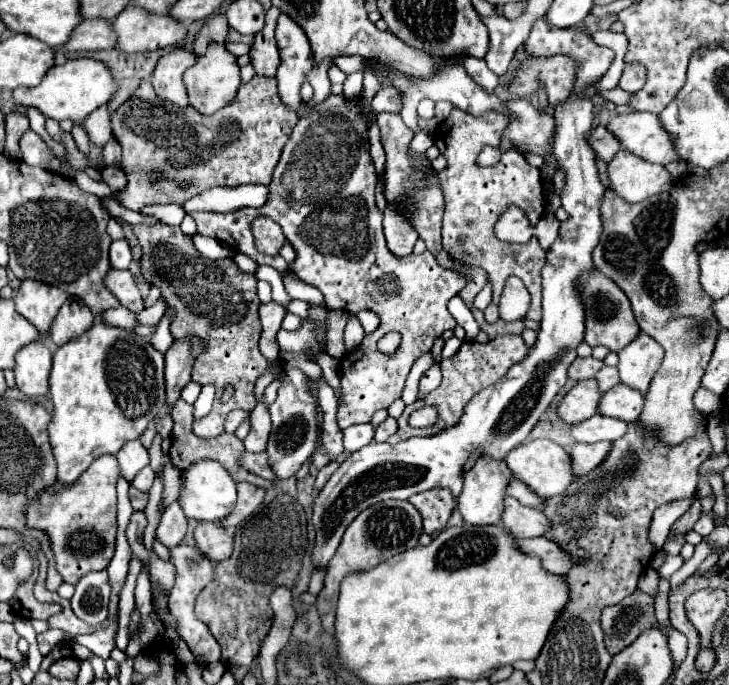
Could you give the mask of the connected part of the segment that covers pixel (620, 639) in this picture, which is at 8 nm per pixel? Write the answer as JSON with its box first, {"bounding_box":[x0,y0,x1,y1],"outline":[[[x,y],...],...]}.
{"bounding_box":[601,592,657,654],"outline":[[[633,592],[623,602],[607,606],[601,612],[601,628],[605,632],[605,646],[611,654],[629,646],[643,630],[657,624],[653,596]]]}

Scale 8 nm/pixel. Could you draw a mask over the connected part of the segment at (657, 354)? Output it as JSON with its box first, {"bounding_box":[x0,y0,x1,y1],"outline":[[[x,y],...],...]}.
{"bounding_box":[619,332,663,394],"outline":[[[645,332],[637,336],[627,348],[619,352],[619,378],[621,384],[645,394],[663,360],[663,348]]]}

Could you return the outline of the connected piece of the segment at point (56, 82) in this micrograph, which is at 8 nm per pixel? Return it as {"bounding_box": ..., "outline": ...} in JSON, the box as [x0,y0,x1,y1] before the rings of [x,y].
{"bounding_box":[13,58,115,122],"outline":[[[75,58],[75,60],[67,60],[65,64],[51,66],[39,86],[15,88],[13,104],[15,106],[33,106],[45,118],[53,118],[57,122],[61,122],[61,120],[81,122],[93,110],[97,110],[101,104],[107,104],[113,98],[113,94],[115,94],[115,82],[103,62],[97,62],[91,58]]]}

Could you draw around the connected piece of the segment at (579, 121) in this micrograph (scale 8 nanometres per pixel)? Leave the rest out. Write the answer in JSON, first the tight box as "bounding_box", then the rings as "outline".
{"bounding_box":[311,18,615,568],"outline":[[[539,18],[533,24],[533,30],[529,34],[529,38],[525,40],[527,50],[535,56],[555,56],[555,54],[565,54],[571,56],[573,60],[579,62],[579,72],[577,72],[577,80],[575,80],[575,88],[571,92],[571,96],[559,104],[555,108],[555,118],[557,118],[557,138],[555,138],[555,158],[561,166],[561,170],[565,172],[565,184],[561,190],[561,206],[569,212],[569,220],[561,224],[559,230],[559,238],[553,242],[553,246],[547,250],[547,268],[543,268],[543,320],[541,320],[541,330],[537,334],[537,342],[535,346],[529,348],[527,356],[513,364],[509,368],[509,372],[493,386],[487,386],[485,390],[477,392],[475,398],[471,398],[463,410],[463,416],[459,418],[459,422],[451,428],[441,430],[435,436],[415,436],[409,440],[403,440],[399,444],[377,444],[371,442],[365,448],[357,450],[357,454],[351,454],[341,466],[339,470],[327,480],[327,484],[323,486],[323,490],[317,494],[315,502],[313,502],[313,524],[315,524],[315,548],[311,550],[311,562],[313,568],[327,568],[329,560],[333,558],[343,532],[347,530],[347,526],[353,522],[353,518],[363,512],[365,508],[369,508],[371,504],[377,504],[381,500],[407,500],[423,490],[431,490],[431,488],[449,488],[455,496],[461,492],[463,488],[463,468],[465,462],[479,452],[479,456],[491,456],[493,460],[503,460],[507,456],[507,452],[511,452],[511,448],[517,448],[519,444],[523,444],[531,432],[531,428],[539,422],[539,418],[543,416],[543,412],[547,410],[547,406],[551,404],[551,400],[557,396],[559,386],[563,386],[567,382],[567,370],[571,366],[571,360],[575,360],[577,352],[577,344],[583,340],[583,304],[579,300],[579,294],[575,290],[575,280],[589,268],[593,268],[593,260],[591,260],[591,252],[595,248],[595,244],[599,242],[599,236],[603,232],[603,224],[601,224],[601,212],[599,212],[599,198],[603,198],[605,186],[599,180],[599,172],[597,172],[597,164],[595,164],[595,154],[591,152],[591,148],[587,148],[587,132],[591,132],[591,124],[593,124],[593,104],[591,98],[583,98],[579,100],[575,94],[585,90],[589,84],[597,82],[607,68],[613,64],[615,60],[615,52],[611,48],[603,48],[597,46],[589,34],[577,32],[577,30],[563,30],[563,28],[551,28],[545,18]]]}

